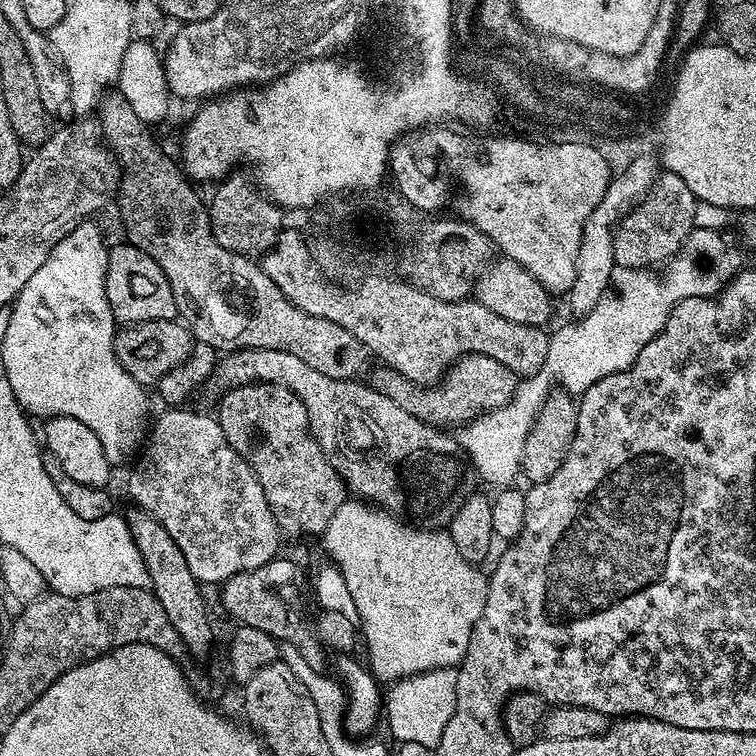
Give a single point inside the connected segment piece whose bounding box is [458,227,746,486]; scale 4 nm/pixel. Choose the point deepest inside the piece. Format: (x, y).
(632, 311)

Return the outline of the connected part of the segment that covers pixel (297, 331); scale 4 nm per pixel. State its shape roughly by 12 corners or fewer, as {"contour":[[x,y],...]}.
{"contour":[[120,91],[98,103],[127,243],[193,337],[353,379],[366,349],[218,246]]}

